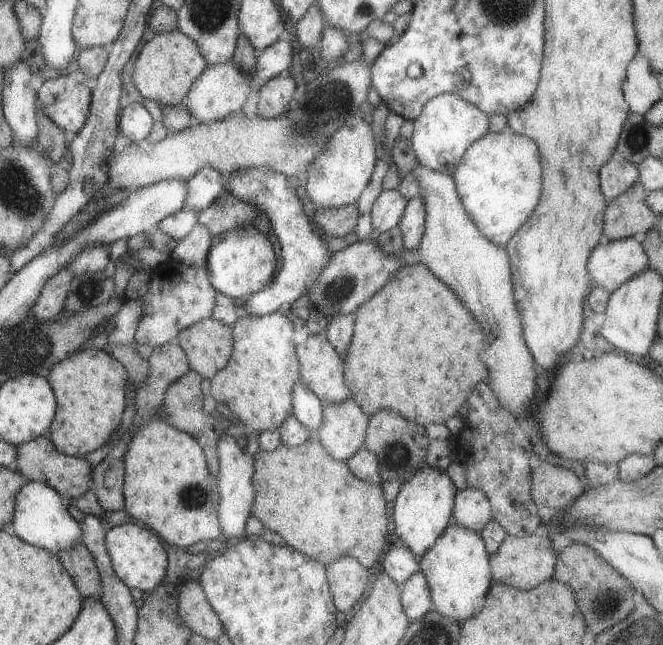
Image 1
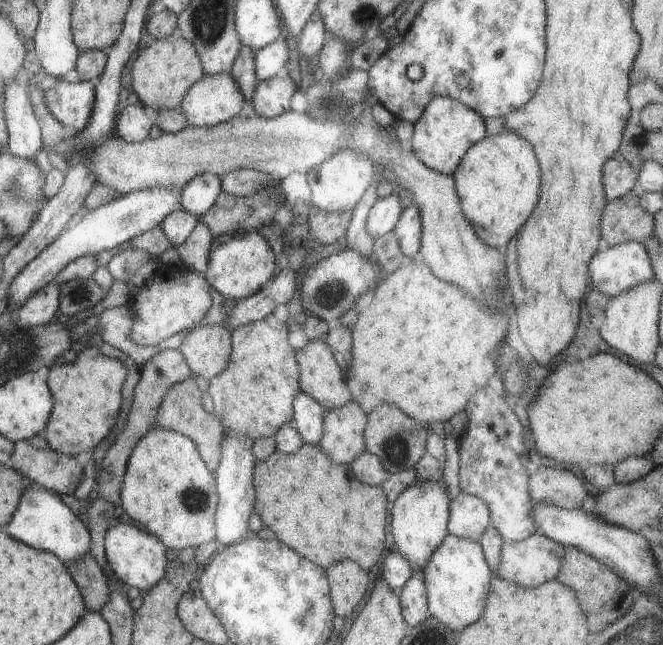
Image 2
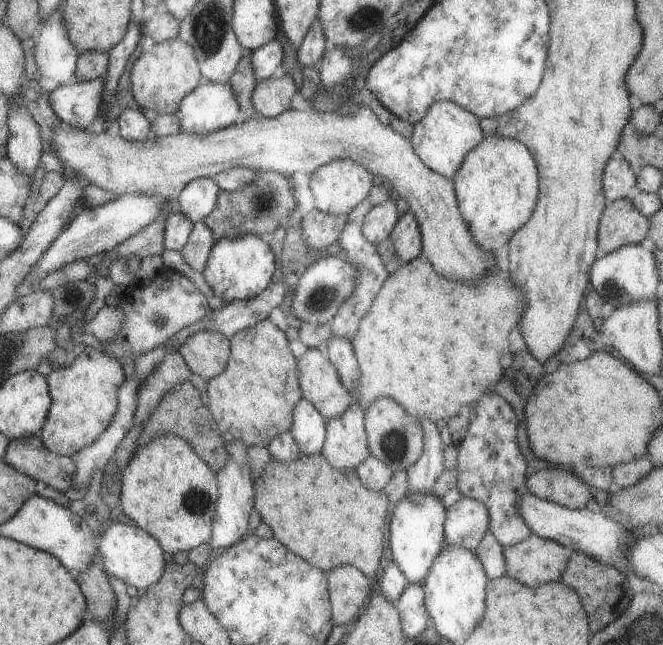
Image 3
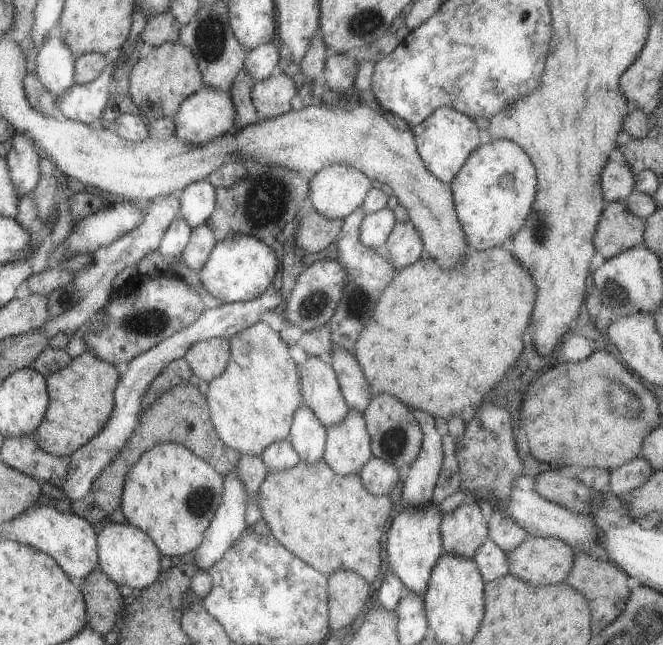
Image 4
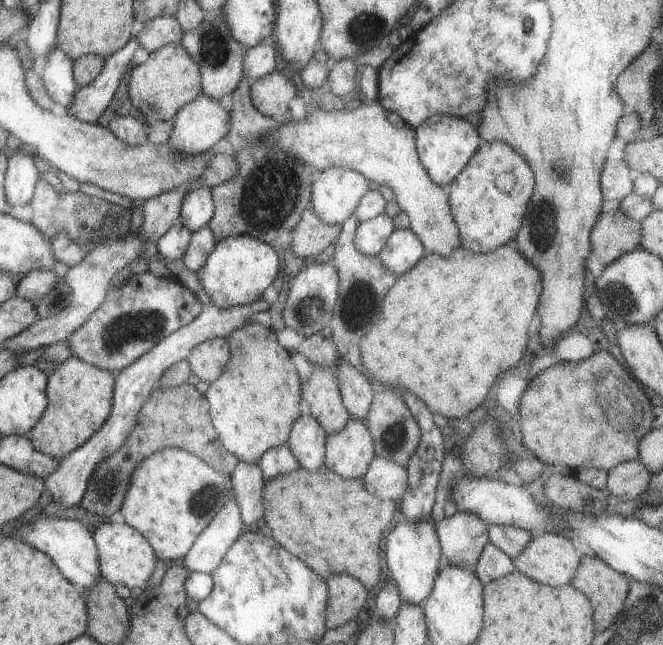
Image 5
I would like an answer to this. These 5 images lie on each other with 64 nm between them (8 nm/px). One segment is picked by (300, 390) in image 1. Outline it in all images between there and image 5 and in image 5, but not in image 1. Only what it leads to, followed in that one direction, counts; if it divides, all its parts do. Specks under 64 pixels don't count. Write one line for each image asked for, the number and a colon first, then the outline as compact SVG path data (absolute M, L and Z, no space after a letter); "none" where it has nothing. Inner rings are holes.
2: M299 392L293 402L293 418L289 426L295 428L305 446L319 446L319 440L323 436L323 422L323 408L313 398Z
3: M299 400L291 416L289 434L299 456L315 456L321 454L325 442L325 422L311 404Z
4: M299 408L293 416L291 430L287 436L287 444L297 454L299 462L313 466L319 460L323 460L325 440L327 430L317 422L317 418L309 410Z
5: M299 416L285 444L291 450L291 454L299 460L301 470L315 472L323 466L327 434L319 426L319 422L313 422L313 418Z

